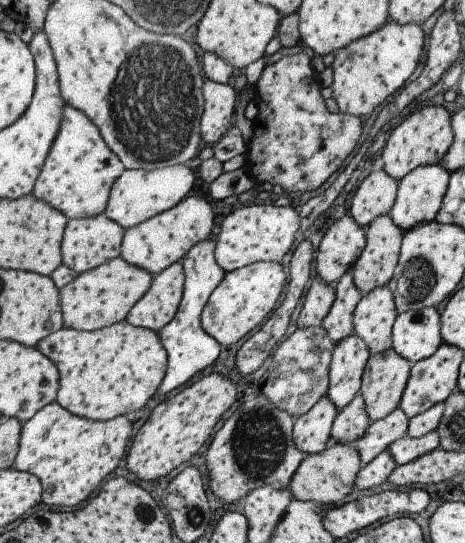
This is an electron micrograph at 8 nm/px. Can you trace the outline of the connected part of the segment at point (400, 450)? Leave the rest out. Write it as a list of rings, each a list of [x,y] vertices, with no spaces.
[[[432,431],[416,438],[406,435],[404,438],[392,442],[387,450],[397,465],[405,465],[438,447],[440,447],[438,433]]]

